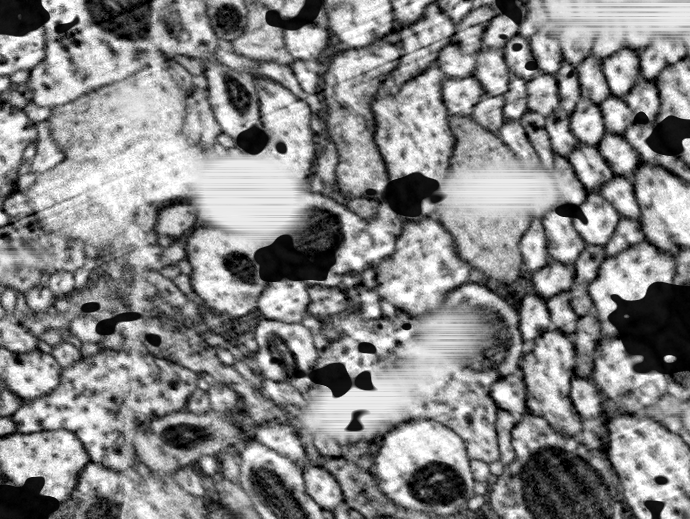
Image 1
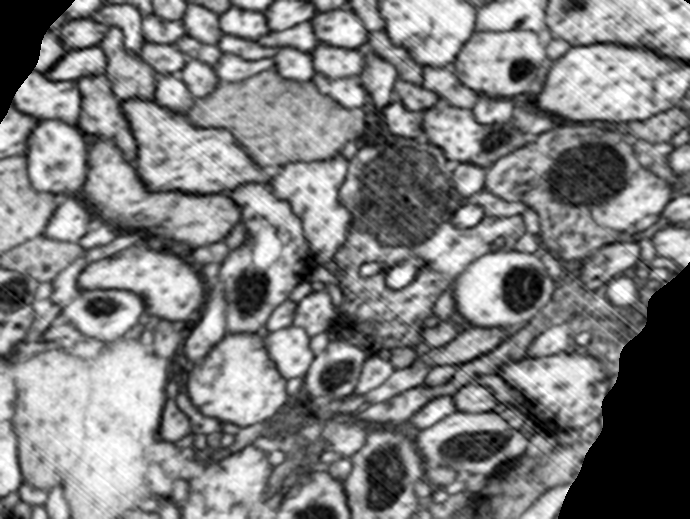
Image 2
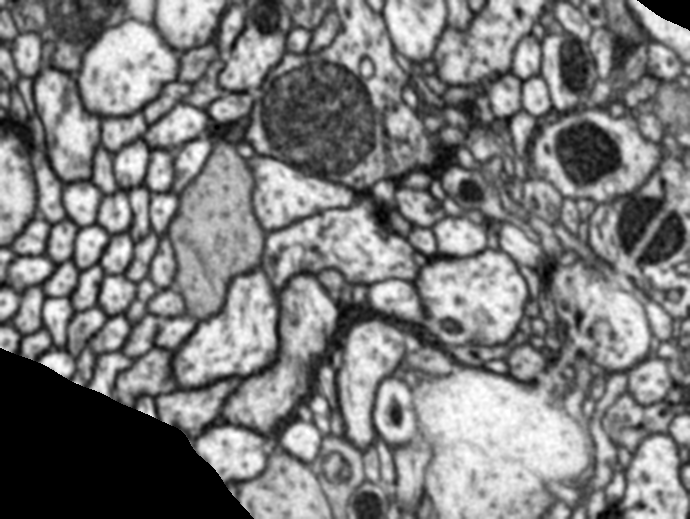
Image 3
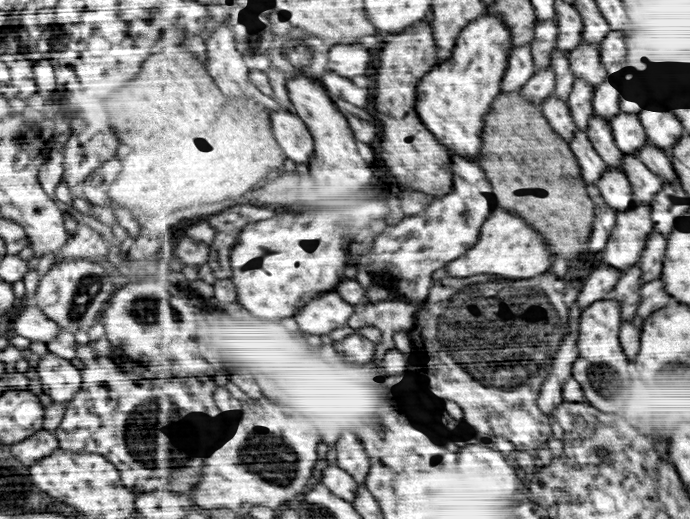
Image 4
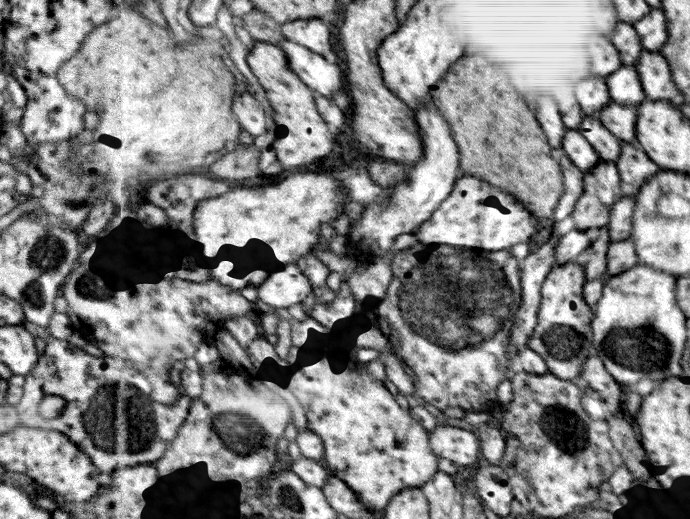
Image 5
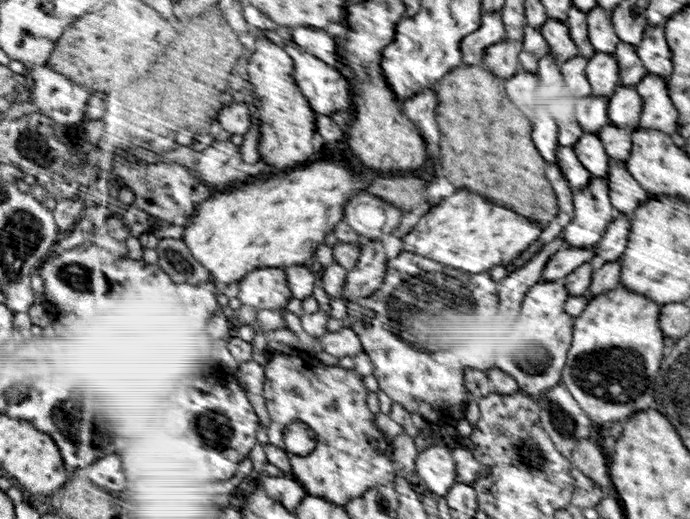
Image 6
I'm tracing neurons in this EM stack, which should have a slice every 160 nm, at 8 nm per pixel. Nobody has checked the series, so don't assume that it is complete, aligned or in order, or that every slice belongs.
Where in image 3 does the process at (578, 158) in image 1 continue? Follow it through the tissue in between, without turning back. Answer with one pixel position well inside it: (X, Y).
(113, 213)

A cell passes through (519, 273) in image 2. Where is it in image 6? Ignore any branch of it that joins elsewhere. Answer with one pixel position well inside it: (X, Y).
(437, 467)

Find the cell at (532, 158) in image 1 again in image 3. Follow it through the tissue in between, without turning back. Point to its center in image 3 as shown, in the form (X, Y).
(162, 268)

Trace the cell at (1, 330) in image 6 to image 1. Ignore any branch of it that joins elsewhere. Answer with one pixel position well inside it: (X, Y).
(31, 375)

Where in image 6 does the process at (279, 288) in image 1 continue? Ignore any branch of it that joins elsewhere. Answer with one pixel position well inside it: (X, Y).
(266, 289)

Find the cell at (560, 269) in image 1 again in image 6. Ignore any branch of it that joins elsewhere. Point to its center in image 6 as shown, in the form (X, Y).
(594, 214)

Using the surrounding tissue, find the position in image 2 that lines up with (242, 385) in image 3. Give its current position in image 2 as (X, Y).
(124, 148)

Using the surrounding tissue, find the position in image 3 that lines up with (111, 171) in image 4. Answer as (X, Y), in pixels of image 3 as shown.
(555, 469)

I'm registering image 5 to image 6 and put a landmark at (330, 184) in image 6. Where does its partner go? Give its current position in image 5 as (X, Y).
(346, 175)

